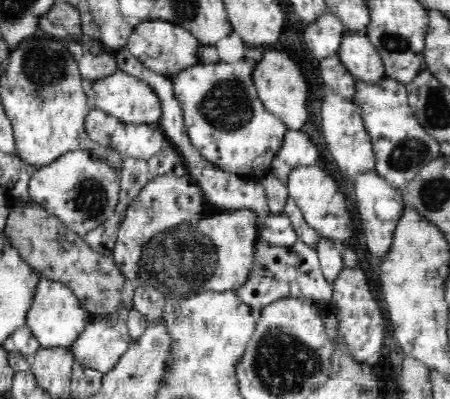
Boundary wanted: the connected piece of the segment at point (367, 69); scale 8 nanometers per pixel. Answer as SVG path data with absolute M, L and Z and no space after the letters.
M346 29L336 53L355 79L374 83L386 77L381 55L365 33Z

